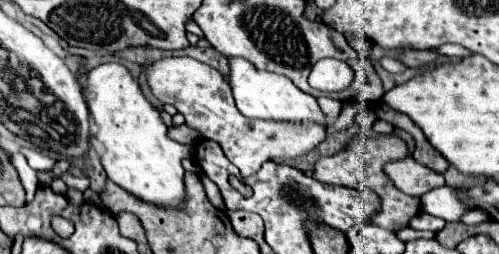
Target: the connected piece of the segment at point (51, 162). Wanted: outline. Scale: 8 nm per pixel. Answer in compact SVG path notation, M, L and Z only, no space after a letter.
M23 148L21 149L21 153L27 157L29 165L31 165L33 169L37 169L37 171L47 171L47 173L51 173L53 167L55 167L55 159L46 153L41 153L39 150Z

